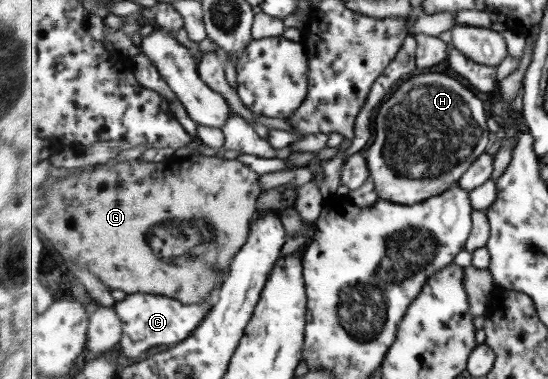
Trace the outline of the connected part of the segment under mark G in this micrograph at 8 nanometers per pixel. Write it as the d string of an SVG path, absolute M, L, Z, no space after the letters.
M195 154L187 159L180 160L172 156L166 160L161 162L153 161L148 162L143 159L131 159L128 161L121 161L119 164L104 164L97 165L93 167L86 167L84 170L73 170L71 174L65 178L57 178L54 176L53 170L48 167L45 170L43 175L43 179L41 181L42 186L44 187L45 200L47 200L47 205L45 205L45 210L42 210L39 214L39 218L37 220L38 223L38 235L44 237L48 244L52 247L53 250L57 251L65 260L67 260L66 264L69 261L75 261L79 263L82 267L85 267L87 270L94 272L109 288L112 290L124 290L127 295L134 295L139 293L145 294L153 294L157 296L167 296L172 297L175 300L180 300L183 304L203 304L206 300L210 300L213 294L213 300L216 299L216 295L214 294L214 290L216 288L220 288L224 285L226 281L227 274L231 271L231 262L234 257L241 251L241 248L245 247L245 244L248 243L249 236L251 235L251 224L252 220L257 216L257 202L260 200L260 196L263 194L261 191L261 173L257 173L253 171L253 169L245 162L241 162L237 159L226 159L225 156L217 157L217 156L203 156Z

